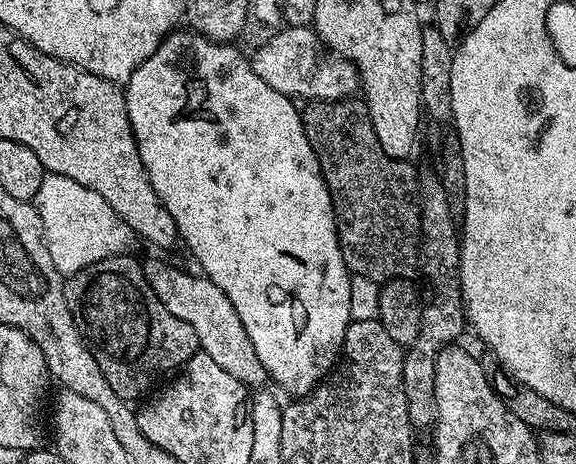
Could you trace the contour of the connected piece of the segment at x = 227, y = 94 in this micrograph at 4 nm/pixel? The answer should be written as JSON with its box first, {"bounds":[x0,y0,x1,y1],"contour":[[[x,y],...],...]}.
{"bounds":[125,31,352,398],"contour":[[[172,31],[160,43],[157,51],[133,71],[133,75],[125,83],[125,96],[129,123],[133,127],[133,135],[137,143],[137,151],[141,155],[141,163],[145,163],[145,171],[149,175],[149,183],[153,183],[153,191],[157,191],[157,199],[173,215],[173,223],[179,232],[179,241],[187,244],[189,252],[195,256],[198,268],[225,295],[229,295],[229,303],[233,303],[233,311],[237,311],[241,323],[249,339],[253,339],[253,347],[257,351],[257,359],[261,359],[261,367],[265,367],[268,378],[276,381],[292,398],[306,397],[315,390],[320,381],[335,368],[345,339],[345,331],[352,319],[349,315],[349,283],[351,273],[345,259],[341,255],[339,236],[335,230],[335,212],[331,196],[327,190],[327,181],[319,166],[313,147],[309,147],[309,139],[305,135],[303,119],[297,108],[293,107],[290,97],[281,95],[281,91],[273,91],[257,71],[253,71],[250,60],[236,46],[222,41],[211,41],[194,31],[179,33]]]}

